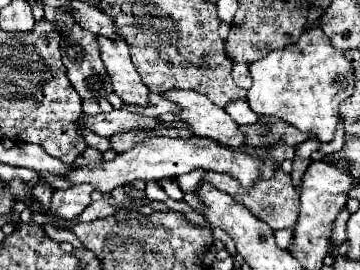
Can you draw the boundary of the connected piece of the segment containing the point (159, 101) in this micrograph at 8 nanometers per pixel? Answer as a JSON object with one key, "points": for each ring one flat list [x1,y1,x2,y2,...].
{"points":[[151,93,149,95,149,107,145,109,145,107,131,107,131,105,125,105,125,109,129,109,129,111,135,111,135,113,145,113,145,115,149,115,149,117,159,117,159,115,163,115,163,113,179,113,181,109,173,103,173,101,169,101,169,99,165,99,163,95,159,95,159,93]]}

